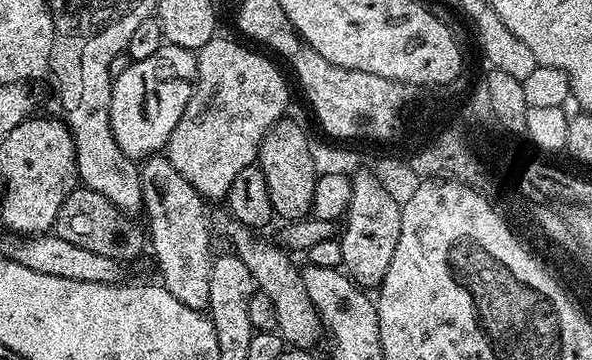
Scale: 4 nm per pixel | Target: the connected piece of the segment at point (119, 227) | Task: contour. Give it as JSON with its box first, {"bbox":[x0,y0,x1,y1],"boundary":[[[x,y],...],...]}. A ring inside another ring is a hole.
{"bbox":[54,187,147,263],"boundary":[[[78,187],[59,207],[54,232],[71,245],[127,263],[129,259],[135,258],[142,251],[143,245],[145,249],[147,243],[144,228],[142,226],[140,228],[135,222],[137,221],[134,218],[123,214],[101,193],[95,193],[94,190],[86,187]]]}

